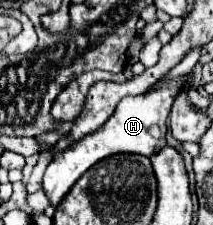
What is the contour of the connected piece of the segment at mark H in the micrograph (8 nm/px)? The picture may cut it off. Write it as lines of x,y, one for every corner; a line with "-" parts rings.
193,71
179,75
171,81
161,81
159,87
155,87
143,95
125,97
117,105
117,109
109,117
109,121
103,127
99,127
99,131
85,135
83,139
71,143
71,147
65,147
63,151
59,151
59,155
53,155
53,161
49,163
45,177
43,177
43,189
45,189
47,197
51,199
51,205
57,207
61,203
61,199
69,193
69,189
75,185
75,181
97,161
111,157
115,153
135,153
135,155
149,157
155,151
159,151
165,145
165,133
167,133
165,123
167,123
167,115
171,111
171,105
173,105
175,97
183,91
189,91
191,85
193,85

